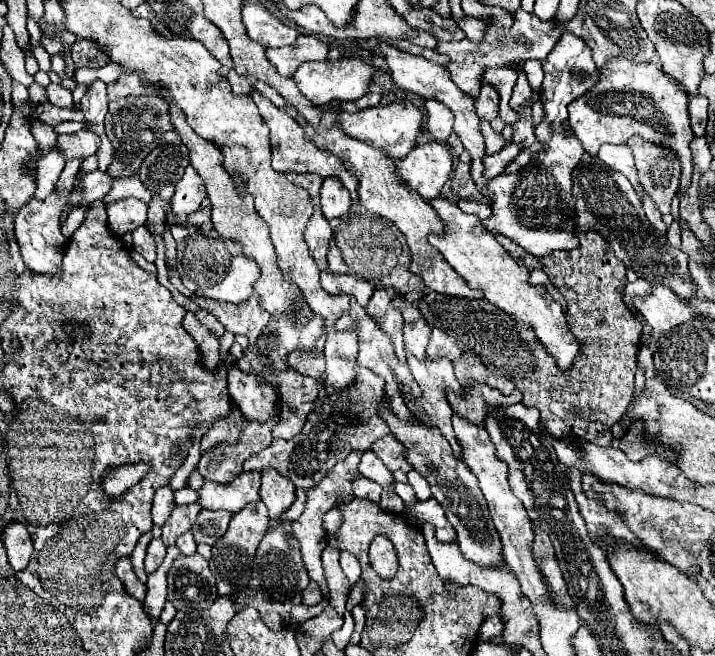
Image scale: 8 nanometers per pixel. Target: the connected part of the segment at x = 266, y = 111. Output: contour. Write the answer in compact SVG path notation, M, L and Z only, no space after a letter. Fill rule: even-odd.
M253 91L251 97L253 97L253 101L255 101L255 105L257 105L257 109L259 109L259 113L261 113L263 121L265 121L265 125L269 127L271 153L273 153L273 161L271 163L273 163L275 171L281 171L281 173L285 173L285 171L297 171L297 173L313 171L313 173L321 175L323 179L325 177L339 177L341 183L349 189L351 197L357 201L357 179L355 179L355 175L347 169L347 165L341 159L337 159L331 153L321 151L313 141L309 141L305 137L305 131L295 123L295 119L291 115L287 115L283 109L277 109L269 99L259 95L259 91Z

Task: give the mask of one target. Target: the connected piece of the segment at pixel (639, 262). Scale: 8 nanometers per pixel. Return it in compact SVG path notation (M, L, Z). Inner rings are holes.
M583 155L581 163L575 167L573 171L573 195L577 199L577 229L579 231L597 231L603 235L603 239L613 247L615 255L619 261L625 263L627 269L633 269L637 273L637 277L649 281L649 283L663 283L669 289L675 291L677 297L689 301L697 295L697 287L693 283L687 281L689 271L687 271L687 255L679 249L675 249L665 235L661 235L661 231L653 229L651 223L645 217L645 211L641 207L641 201L633 189L633 185L629 183L629 179L617 171L611 171L605 163L601 163L597 157L591 155Z

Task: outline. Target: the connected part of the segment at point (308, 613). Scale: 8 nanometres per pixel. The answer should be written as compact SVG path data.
M321 599L321 601L319 601L317 605L313 605L313 607L307 607L307 605L297 605L297 607L293 607L293 611L291 611L291 619L293 619L295 623L303 623L303 621L307 621L307 619L315 617L317 613L321 613L327 605L329 605L329 603L327 603L325 599Z

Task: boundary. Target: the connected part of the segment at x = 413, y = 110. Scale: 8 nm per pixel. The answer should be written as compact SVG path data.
M389 103L389 105L375 105L375 107L367 107L367 109L361 109L357 113L345 113L345 111L325 111L323 119L321 119L321 125L319 127L325 127L325 129L331 129L333 125L339 125L349 137L353 139L359 139L371 147L377 147L377 149L385 149L389 157L393 159L403 159L413 147L415 147L415 141L421 133L421 127L423 127L423 113L419 107L415 107L413 103Z

